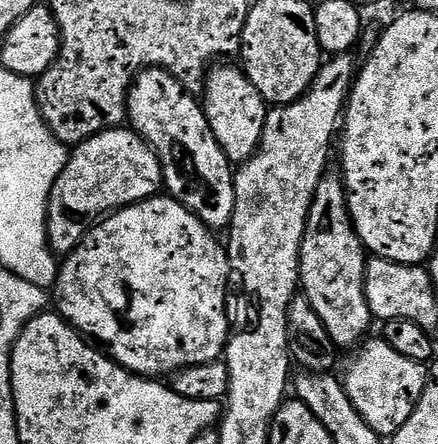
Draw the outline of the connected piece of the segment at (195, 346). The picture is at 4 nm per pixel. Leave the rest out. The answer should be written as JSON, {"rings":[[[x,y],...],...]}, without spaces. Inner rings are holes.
{"rings":[[[157,194],[140,200],[137,204],[128,204],[125,208],[118,208],[115,212],[105,216],[103,220],[93,224],[82,238],[79,246],[63,257],[60,273],[56,275],[54,285],[55,311],[63,316],[81,336],[95,342],[127,372],[135,372],[137,376],[168,378],[182,368],[189,368],[195,364],[205,364],[211,360],[219,360],[225,355],[230,339],[230,331],[228,332],[230,265],[225,245],[221,241],[219,244],[216,241],[216,236],[217,233],[213,229],[207,228],[189,208],[182,206],[182,202],[178,202],[167,194]]]}

